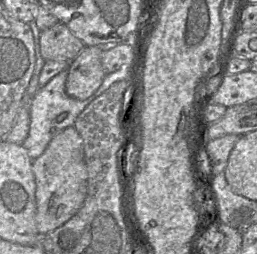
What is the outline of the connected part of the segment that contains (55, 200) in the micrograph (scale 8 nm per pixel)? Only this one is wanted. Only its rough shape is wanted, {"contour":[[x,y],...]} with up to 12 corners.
{"contour":[[74,126],[32,161],[36,227],[45,235],[87,195]]}

